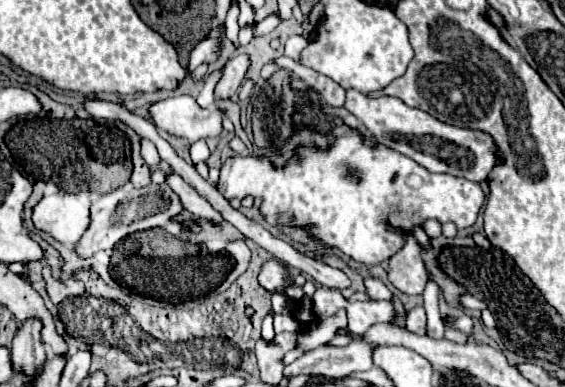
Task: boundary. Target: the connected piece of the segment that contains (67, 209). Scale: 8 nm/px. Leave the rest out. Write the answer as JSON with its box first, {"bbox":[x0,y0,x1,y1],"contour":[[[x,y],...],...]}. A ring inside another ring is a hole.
{"bbox":[32,193,90,245],"contour":[[[56,193],[32,209],[32,223],[52,239],[74,245],[90,221],[90,193]]]}

